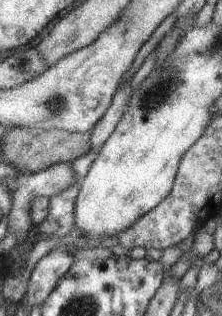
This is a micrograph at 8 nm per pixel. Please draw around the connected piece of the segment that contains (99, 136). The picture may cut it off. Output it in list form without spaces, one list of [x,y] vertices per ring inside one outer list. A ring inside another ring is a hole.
[[[130,78],[127,83],[124,83],[112,97],[110,106],[106,109],[101,119],[96,121],[94,127],[89,132],[89,147],[92,150],[100,150],[100,147],[104,144],[104,141],[114,131],[114,127],[118,124],[118,121],[122,118],[123,112],[126,112],[126,103],[130,97]]]

